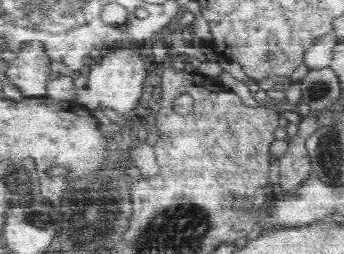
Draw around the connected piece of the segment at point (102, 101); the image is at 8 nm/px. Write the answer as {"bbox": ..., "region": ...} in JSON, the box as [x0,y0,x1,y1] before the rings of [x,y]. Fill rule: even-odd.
{"bbox":[76,45,147,116],"region":[[[121,45],[113,50],[102,52],[98,60],[99,63],[93,69],[85,70],[87,83],[83,88],[76,89],[76,102],[81,104],[86,112],[107,107],[129,116],[143,94],[143,83],[147,75],[146,59],[138,50]]]}

